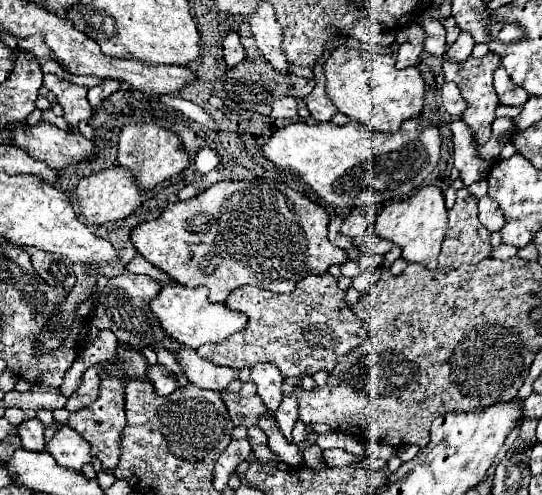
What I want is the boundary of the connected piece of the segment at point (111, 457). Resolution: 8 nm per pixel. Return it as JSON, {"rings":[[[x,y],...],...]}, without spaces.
{"rings":[[[104,376],[100,384],[100,394],[94,404],[80,408],[70,414],[68,426],[80,432],[92,446],[92,456],[96,456],[106,470],[114,470],[120,454],[118,454],[118,444],[120,444],[120,430],[126,426],[126,412],[124,412],[124,380],[122,378],[112,378]]]}

